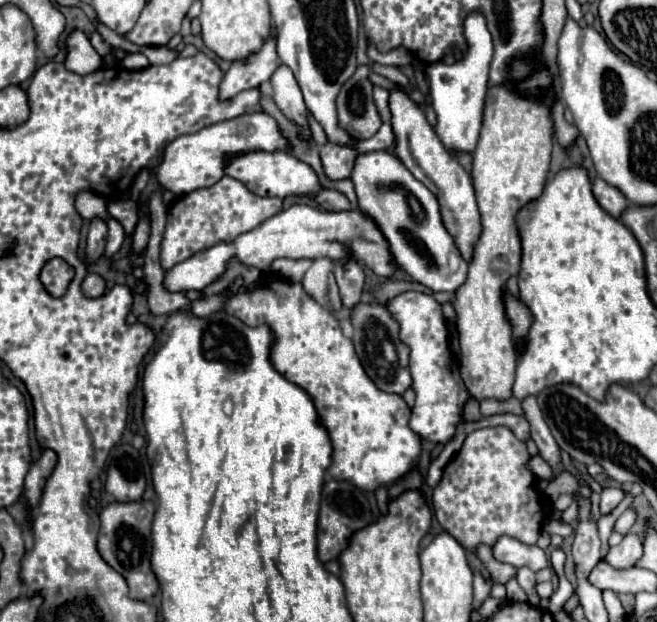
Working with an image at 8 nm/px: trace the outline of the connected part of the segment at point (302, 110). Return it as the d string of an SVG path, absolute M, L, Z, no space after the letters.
M281 64L271 76L271 86L275 90L273 98L275 98L277 106L281 108L281 112L287 118L301 124L303 126L303 136L311 138L311 132L309 132L309 126L307 126L307 108L305 108L299 84L297 84L291 68Z

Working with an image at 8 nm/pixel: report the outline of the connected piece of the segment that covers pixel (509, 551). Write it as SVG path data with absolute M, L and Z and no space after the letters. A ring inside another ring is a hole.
M507 536L499 538L499 544L493 546L493 554L497 560L513 564L517 568L527 566L531 570L541 570L549 566L549 560L545 556L545 552L539 546L527 546L527 544L519 544L519 540L511 540Z

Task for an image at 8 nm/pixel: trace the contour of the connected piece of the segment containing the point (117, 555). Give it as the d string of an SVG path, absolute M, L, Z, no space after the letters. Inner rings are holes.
M111 502L101 514L101 530L97 540L97 550L101 558L117 570L129 584L129 596L133 600L151 600L153 594L159 590L159 584L155 580L155 574L151 572L149 558L151 558L151 522L153 522L155 506L153 502Z

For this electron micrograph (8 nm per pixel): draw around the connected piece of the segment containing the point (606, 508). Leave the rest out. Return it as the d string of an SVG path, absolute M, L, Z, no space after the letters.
M605 488L601 492L601 514L609 514L621 500L625 492L621 488Z

